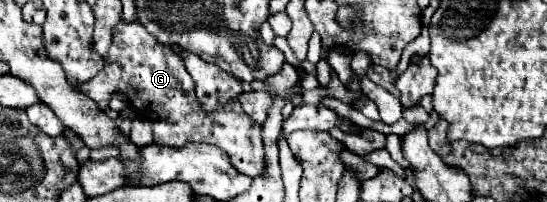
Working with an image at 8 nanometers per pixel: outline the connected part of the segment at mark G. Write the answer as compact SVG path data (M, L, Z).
M135 18L133 22L123 22L119 20L119 24L113 28L113 42L109 46L109 54L103 58L105 66L101 70L101 74L97 74L95 78L91 78L89 82L83 82L79 86L79 90L83 94L87 94L89 98L93 98L97 102L99 110L107 110L111 94L119 92L123 96L127 96L127 102L133 110L137 110L143 118L153 122L153 136L157 138L157 142L169 142L171 146L181 146L181 142L205 142L205 144L213 144L217 148L221 148L229 158L231 164L245 176L255 178L257 174L263 172L265 166L265 148L263 148L263 140L261 140L261 124L253 122L253 118L249 118L239 100L229 100L223 106L219 106L213 112L205 112L199 98L195 96L195 84L191 74L185 70L183 60L175 54L175 50L171 46L161 46L157 42L157 38L153 38L153 34L149 34L145 30L145 26Z

